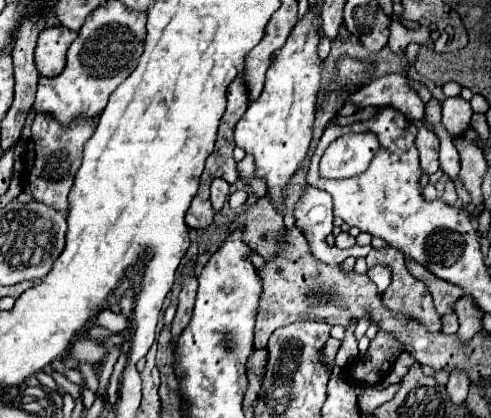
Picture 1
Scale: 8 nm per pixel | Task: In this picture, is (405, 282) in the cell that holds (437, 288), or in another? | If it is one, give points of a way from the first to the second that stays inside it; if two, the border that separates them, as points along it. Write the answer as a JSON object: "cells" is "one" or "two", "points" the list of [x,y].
{"cells":"two","points":[[406,256],[405,261],[409,273],[425,283],[431,294],[435,309],[441,315]]}

